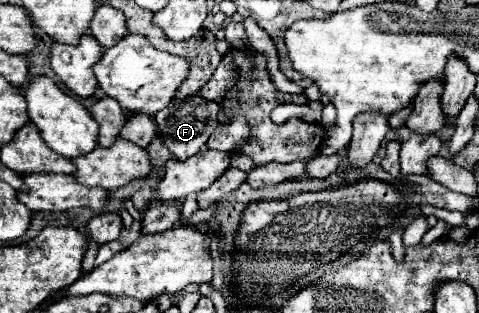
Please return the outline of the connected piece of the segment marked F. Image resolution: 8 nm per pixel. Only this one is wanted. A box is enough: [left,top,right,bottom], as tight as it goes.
[156,96,220,162]

